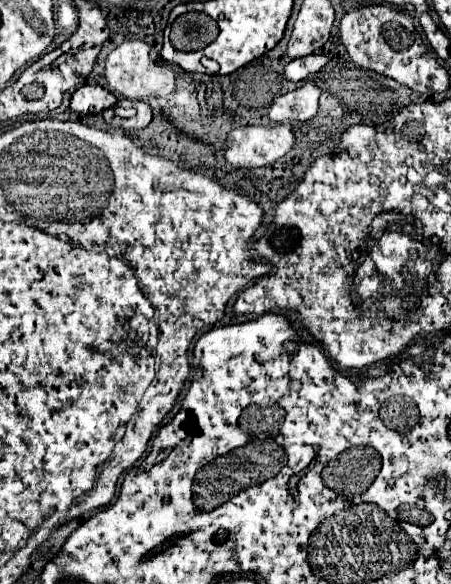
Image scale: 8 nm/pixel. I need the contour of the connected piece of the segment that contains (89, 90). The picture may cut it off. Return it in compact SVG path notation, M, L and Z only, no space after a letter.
M87 84L87 86L81 86L79 90L73 92L69 108L77 114L87 116L87 114L99 114L101 110L111 108L115 102L117 102L117 98L109 90L105 90L101 86Z

